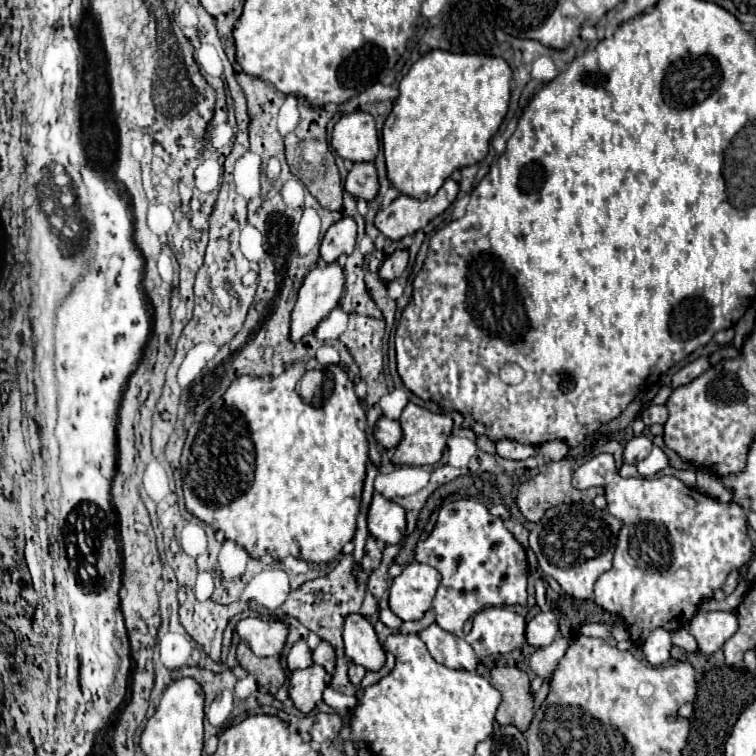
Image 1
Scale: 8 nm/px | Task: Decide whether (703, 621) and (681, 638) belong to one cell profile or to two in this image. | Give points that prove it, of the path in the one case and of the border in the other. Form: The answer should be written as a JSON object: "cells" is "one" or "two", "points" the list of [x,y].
{"cells":"two","points":[[685,627],[685,629],[696,639],[696,642],[698,643],[698,651]]}

